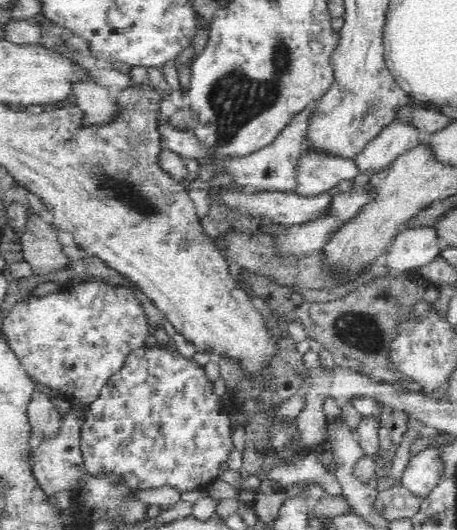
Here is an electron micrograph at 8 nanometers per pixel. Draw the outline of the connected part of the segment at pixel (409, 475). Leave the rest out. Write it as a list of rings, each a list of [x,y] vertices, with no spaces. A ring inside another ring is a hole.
[[[427,448],[416,455],[410,456],[407,467],[401,474],[399,486],[406,488],[413,497],[419,499],[429,496],[432,488],[440,477],[440,458],[438,458],[438,448]]]

